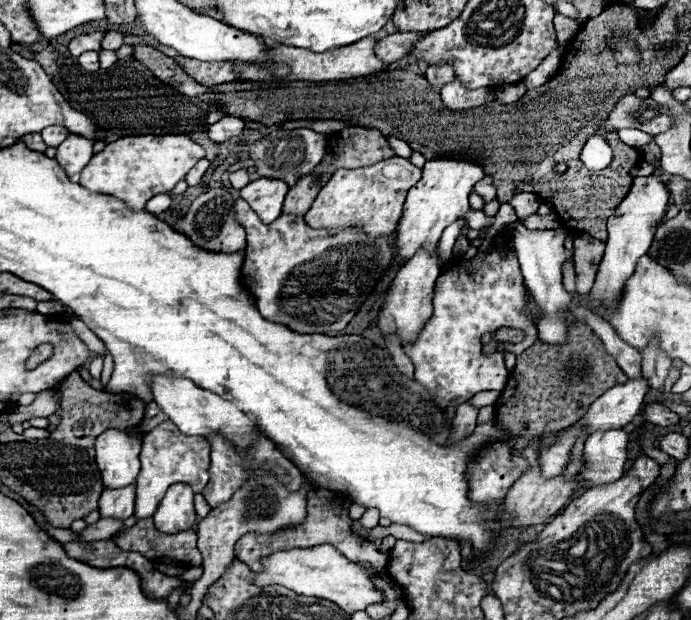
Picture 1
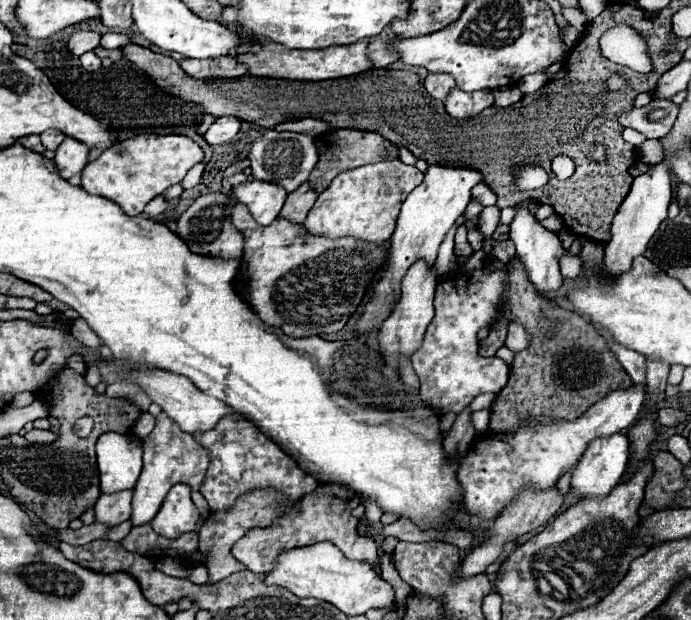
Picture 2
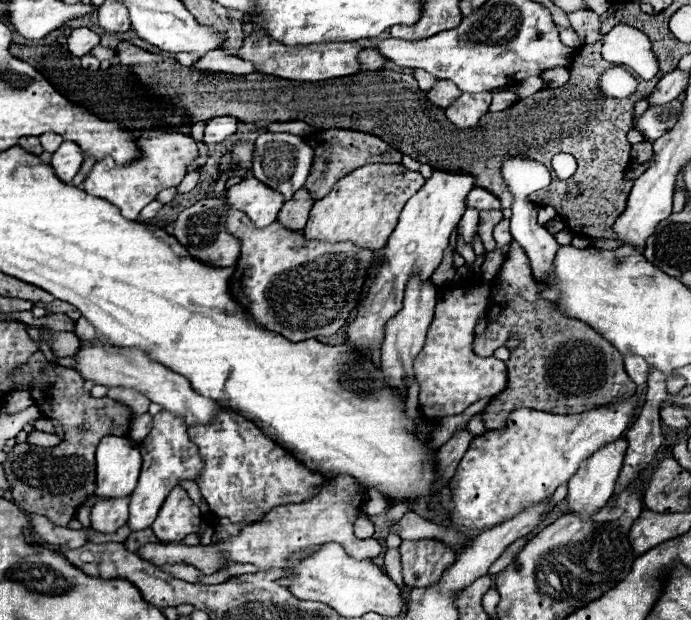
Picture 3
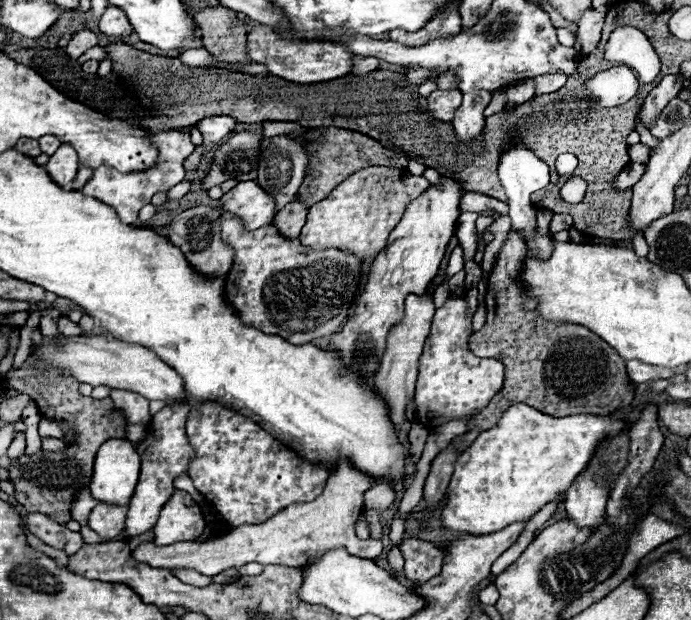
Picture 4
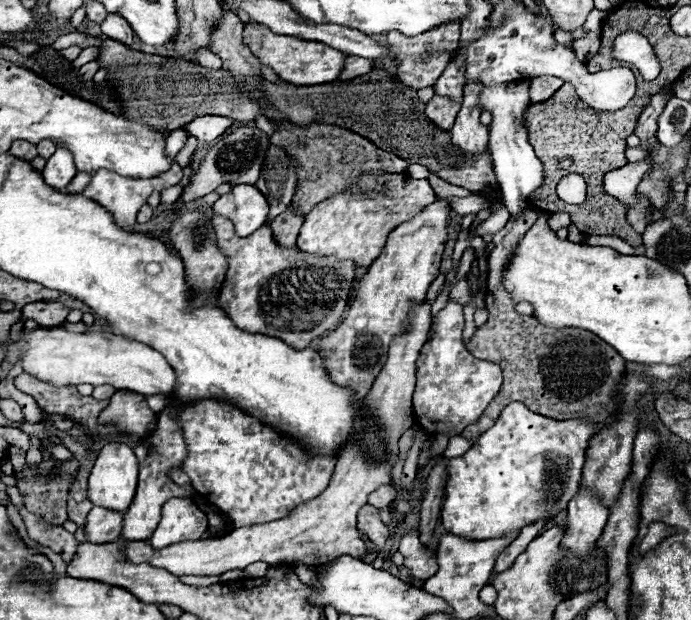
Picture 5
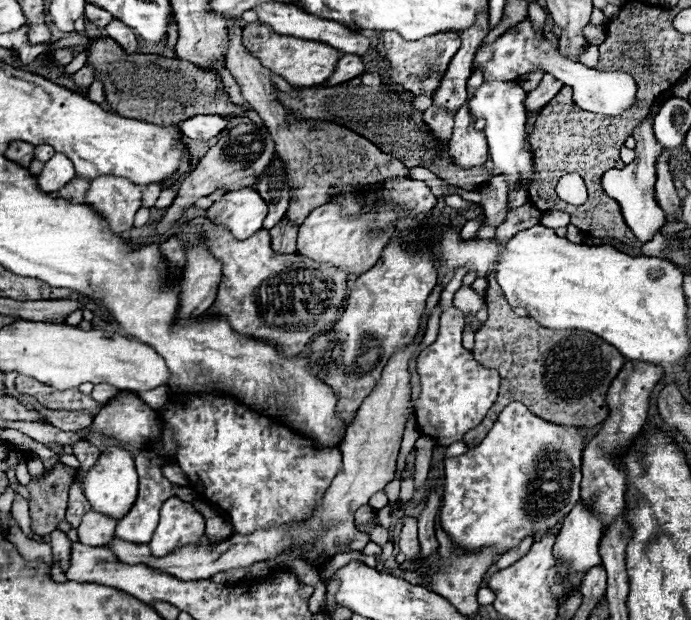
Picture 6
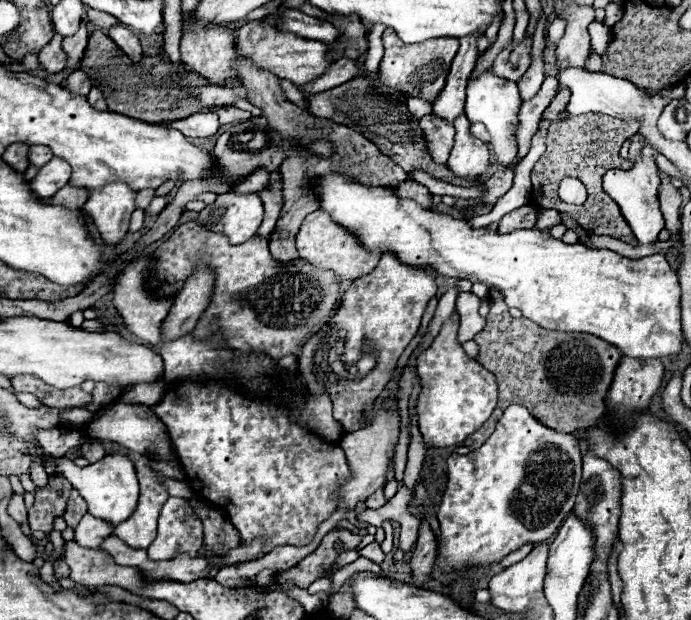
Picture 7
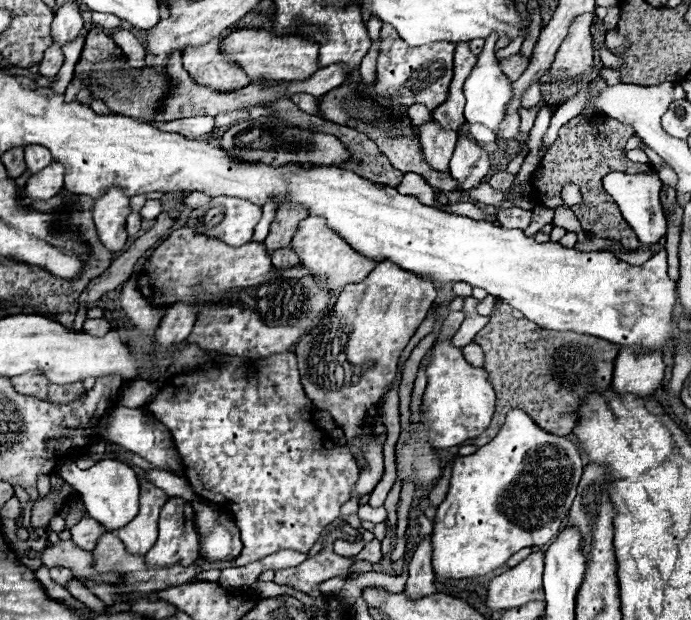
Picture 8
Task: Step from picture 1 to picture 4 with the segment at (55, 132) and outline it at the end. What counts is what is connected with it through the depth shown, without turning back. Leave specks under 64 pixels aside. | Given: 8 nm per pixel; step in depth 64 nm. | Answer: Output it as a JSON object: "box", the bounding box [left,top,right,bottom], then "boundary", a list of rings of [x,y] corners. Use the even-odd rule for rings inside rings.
{"box":[38,134,62,156],"boundary":[[[48,134],[48,136],[42,136],[38,142],[40,142],[42,152],[44,152],[44,154],[48,154],[48,156],[50,156],[50,154],[54,154],[54,150],[58,150],[58,146],[62,144],[62,142],[60,142],[60,138],[50,136],[50,134]]]}

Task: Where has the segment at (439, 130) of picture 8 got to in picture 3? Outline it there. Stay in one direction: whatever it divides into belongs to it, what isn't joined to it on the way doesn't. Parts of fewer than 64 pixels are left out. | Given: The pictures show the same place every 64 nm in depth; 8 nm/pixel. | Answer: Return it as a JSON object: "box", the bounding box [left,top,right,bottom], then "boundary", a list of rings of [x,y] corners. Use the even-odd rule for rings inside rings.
{"box":[428,78,462,110],"boundary":[[[438,78],[436,84],[430,88],[428,92],[428,98],[436,104],[436,106],[442,106],[442,110],[446,110],[446,106],[450,106],[450,102],[454,102],[454,98],[462,94],[452,80],[446,80],[446,78]]]}

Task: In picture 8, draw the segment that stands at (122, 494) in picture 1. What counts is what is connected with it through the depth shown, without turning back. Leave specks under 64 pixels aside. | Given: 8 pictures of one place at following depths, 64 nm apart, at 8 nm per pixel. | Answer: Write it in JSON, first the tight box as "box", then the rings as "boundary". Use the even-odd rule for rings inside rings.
{"box":[70,516,106,550],"boundary":[[[86,516],[76,526],[72,526],[70,532],[72,532],[72,540],[76,542],[78,548],[82,548],[82,550],[94,550],[98,538],[102,534],[106,534],[106,528],[102,524],[98,524],[94,518]]]}

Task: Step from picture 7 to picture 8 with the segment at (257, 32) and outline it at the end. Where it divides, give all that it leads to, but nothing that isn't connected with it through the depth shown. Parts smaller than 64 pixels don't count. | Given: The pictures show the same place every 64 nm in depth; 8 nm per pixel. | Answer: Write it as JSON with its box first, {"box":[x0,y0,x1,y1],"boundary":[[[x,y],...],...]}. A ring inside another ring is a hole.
{"box":[222,28,320,82],"boundary":[[[240,28],[226,36],[226,42],[222,42],[222,48],[226,54],[234,58],[234,62],[252,78],[270,78],[270,80],[286,80],[286,82],[298,82],[304,78],[310,78],[318,66],[318,52],[320,46],[316,42],[310,42],[296,34],[284,34],[278,36],[270,28]]]}

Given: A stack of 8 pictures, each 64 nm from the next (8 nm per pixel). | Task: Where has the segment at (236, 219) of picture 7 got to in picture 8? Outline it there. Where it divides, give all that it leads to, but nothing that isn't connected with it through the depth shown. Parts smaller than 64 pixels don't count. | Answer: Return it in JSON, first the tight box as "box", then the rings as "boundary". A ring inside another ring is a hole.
{"box":[188,196,262,246],"boundary":[[[218,196],[206,206],[190,212],[188,226],[200,234],[220,238],[230,246],[242,246],[252,240],[254,228],[262,218],[262,208],[244,198]]]}

